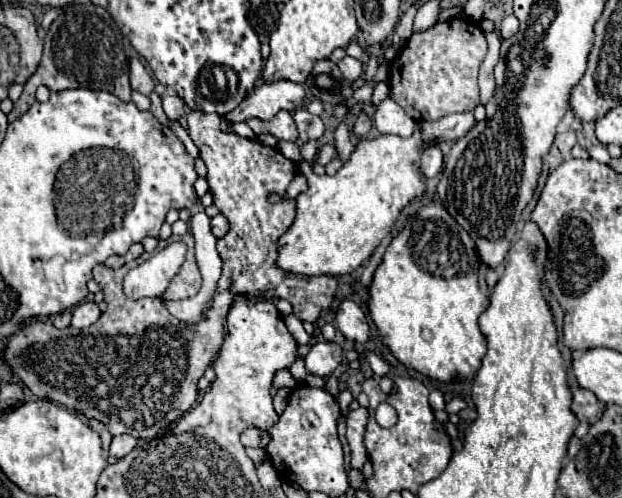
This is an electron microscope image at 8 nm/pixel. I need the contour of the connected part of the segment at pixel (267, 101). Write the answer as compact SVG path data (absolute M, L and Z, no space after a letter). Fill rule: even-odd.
M280 80L274 84L262 84L260 88L252 90L242 104L228 112L224 118L226 122L246 122L250 118L258 120L272 120L280 110L296 112L304 106L304 88L300 84Z

